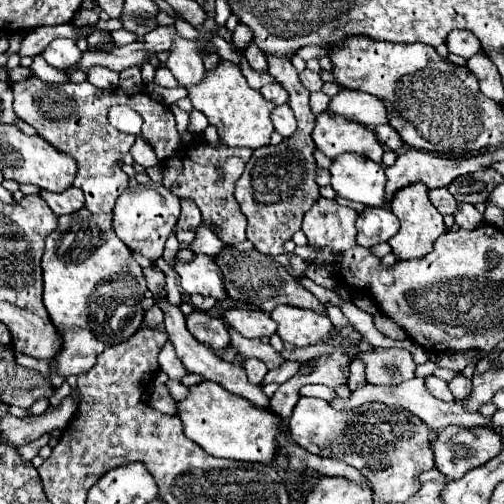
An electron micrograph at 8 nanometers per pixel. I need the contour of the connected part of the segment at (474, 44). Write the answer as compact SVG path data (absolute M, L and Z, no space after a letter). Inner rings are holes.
M463 29L451 31L451 33L447 35L447 47L449 47L451 53L461 55L461 57L465 57L465 59L473 57L473 55L479 53L479 49L481 49L477 37L475 37L471 31L467 31L467 29L465 29L465 31L463 31Z

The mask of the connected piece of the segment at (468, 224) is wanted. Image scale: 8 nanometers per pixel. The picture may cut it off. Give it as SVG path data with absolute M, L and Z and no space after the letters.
M459 203L461 209L457 211L454 216L455 223L461 227L461 229L475 229L483 223L483 215L473 207L473 205L467 205L467 203Z

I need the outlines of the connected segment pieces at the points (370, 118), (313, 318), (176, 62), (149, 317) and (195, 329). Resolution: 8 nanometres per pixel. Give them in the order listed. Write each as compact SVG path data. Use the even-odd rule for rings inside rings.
M341 89L335 97L331 97L327 111L333 115L347 117L349 121L355 121L361 125L387 123L387 113L383 103L377 97L363 91Z
M279 305L271 311L271 317L277 321L277 335L283 343L295 347L307 347L321 341L335 341L333 323L329 317L313 313L309 309L297 309L291 305Z
M179 35L173 39L167 69L175 75L179 85L191 87L205 79L205 67L199 57L201 47L203 47L201 39L183 39Z
M153 305L147 313L145 313L145 317L143 317L143 325L147 325L147 327L157 327L157 325L161 325L163 323L163 313L161 313L161 309L157 307L157 305Z
M193 311L187 317L187 329L199 343L207 345L213 351L229 347L229 329L225 321L211 317L205 311Z

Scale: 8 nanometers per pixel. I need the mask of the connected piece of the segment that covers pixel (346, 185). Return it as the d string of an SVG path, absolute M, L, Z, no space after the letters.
M357 153L339 155L331 169L331 187L339 197L363 203L367 207L385 207L385 173L383 167Z

